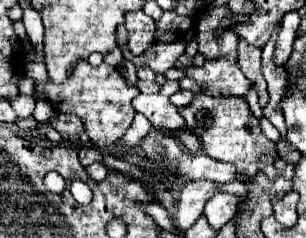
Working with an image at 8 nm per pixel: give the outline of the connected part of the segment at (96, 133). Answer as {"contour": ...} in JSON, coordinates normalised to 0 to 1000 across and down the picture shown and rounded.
{"contour":[[[268,252],[261,269],[248,269],[248,286],[235,286],[235,319],[222,319],[216,345],[118,345],[118,378],[157,403],[183,471],[255,487],[275,521],[281,563],[294,571],[294,597],[333,639],[359,639],[373,622],[373,605],[425,538],[444,479],[444,462],[431,454],[431,412],[451,395],[451,370],[425,361],[373,277],[353,277],[340,261],[327,277],[294,277],[288,252]]]}

